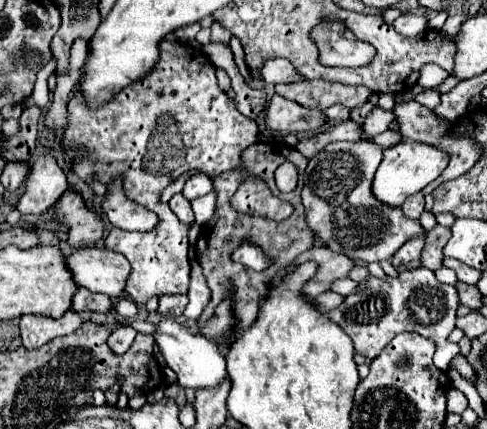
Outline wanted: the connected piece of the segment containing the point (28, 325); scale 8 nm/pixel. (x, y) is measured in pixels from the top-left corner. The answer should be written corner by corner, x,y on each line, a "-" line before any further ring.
68,309
68,313
64,313
58,319
42,317
42,315
22,315
20,317
22,345
28,349
42,347
44,343
48,343
56,337
74,333
80,327
80,323
82,323
80,315
72,309

